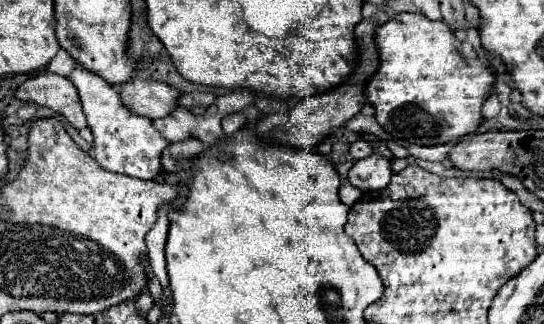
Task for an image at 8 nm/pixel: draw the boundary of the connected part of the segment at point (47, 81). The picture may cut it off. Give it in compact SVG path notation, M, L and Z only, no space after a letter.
M42 71L36 77L26 79L18 87L16 97L24 103L36 103L36 105L42 105L42 107L48 107L60 113L76 129L82 129L88 125L84 111L82 111L78 91L74 83L66 77L54 75L50 71Z

